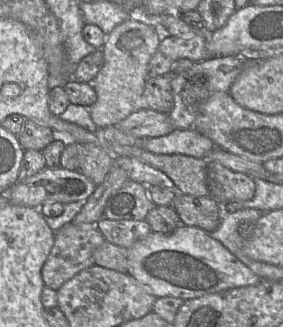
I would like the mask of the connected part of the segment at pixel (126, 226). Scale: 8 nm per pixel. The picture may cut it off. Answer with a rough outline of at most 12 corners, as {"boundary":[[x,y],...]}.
{"boundary":[[145,220],[95,225],[106,241],[127,249],[152,232]]}

